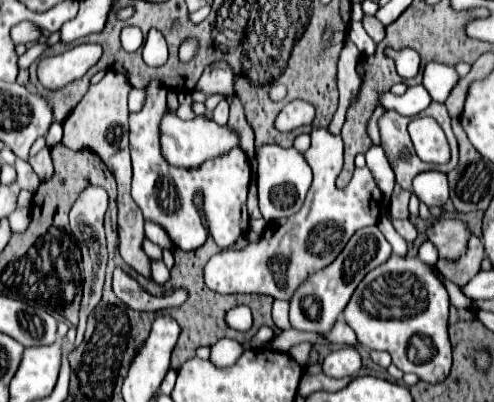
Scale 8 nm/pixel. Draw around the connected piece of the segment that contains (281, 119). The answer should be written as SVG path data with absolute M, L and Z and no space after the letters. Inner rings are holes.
M295 100L295 102L289 102L277 116L275 120L275 126L279 132L291 132L299 126L305 126L305 124L311 124L315 116L315 108L309 104L309 102L301 102L301 100Z

